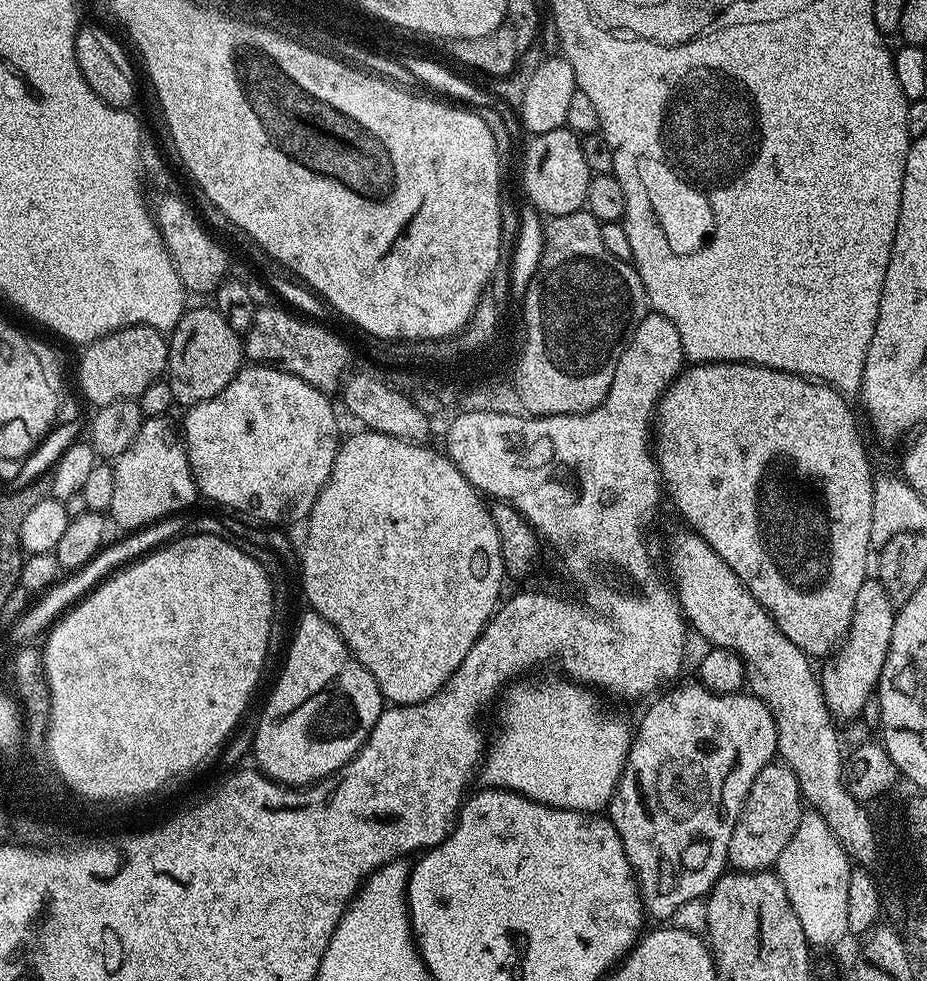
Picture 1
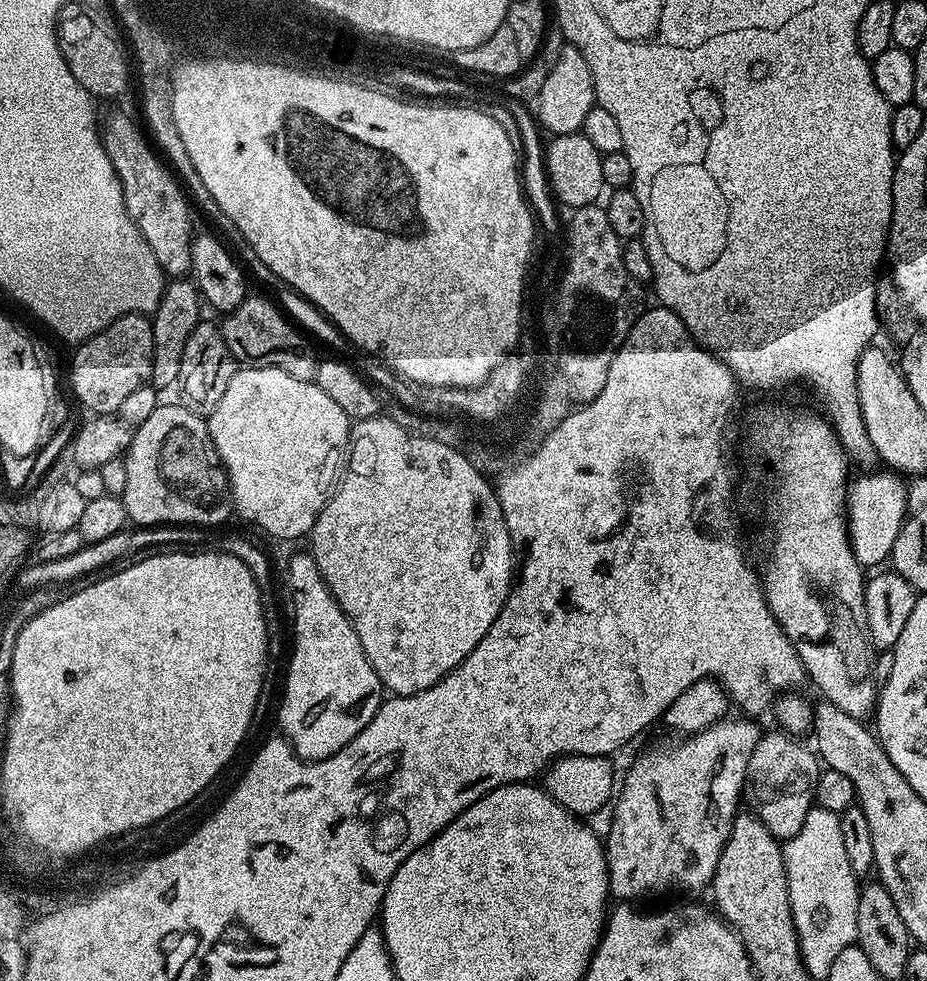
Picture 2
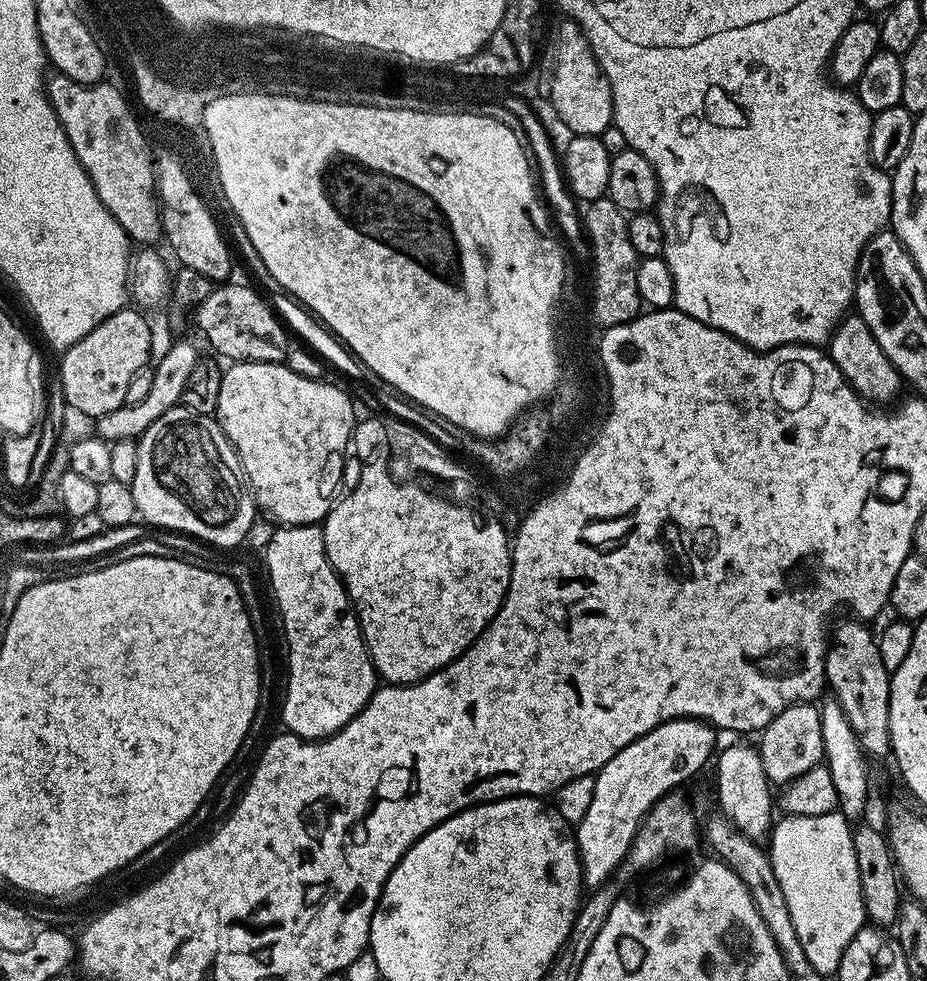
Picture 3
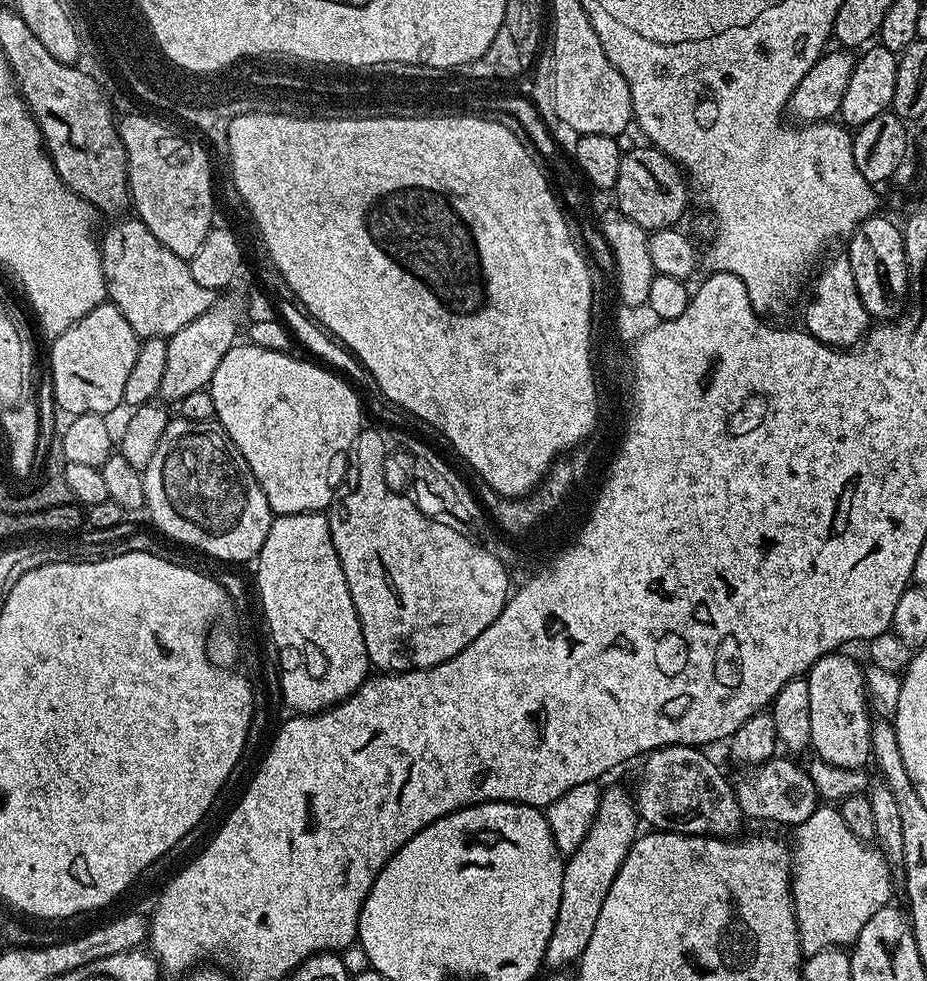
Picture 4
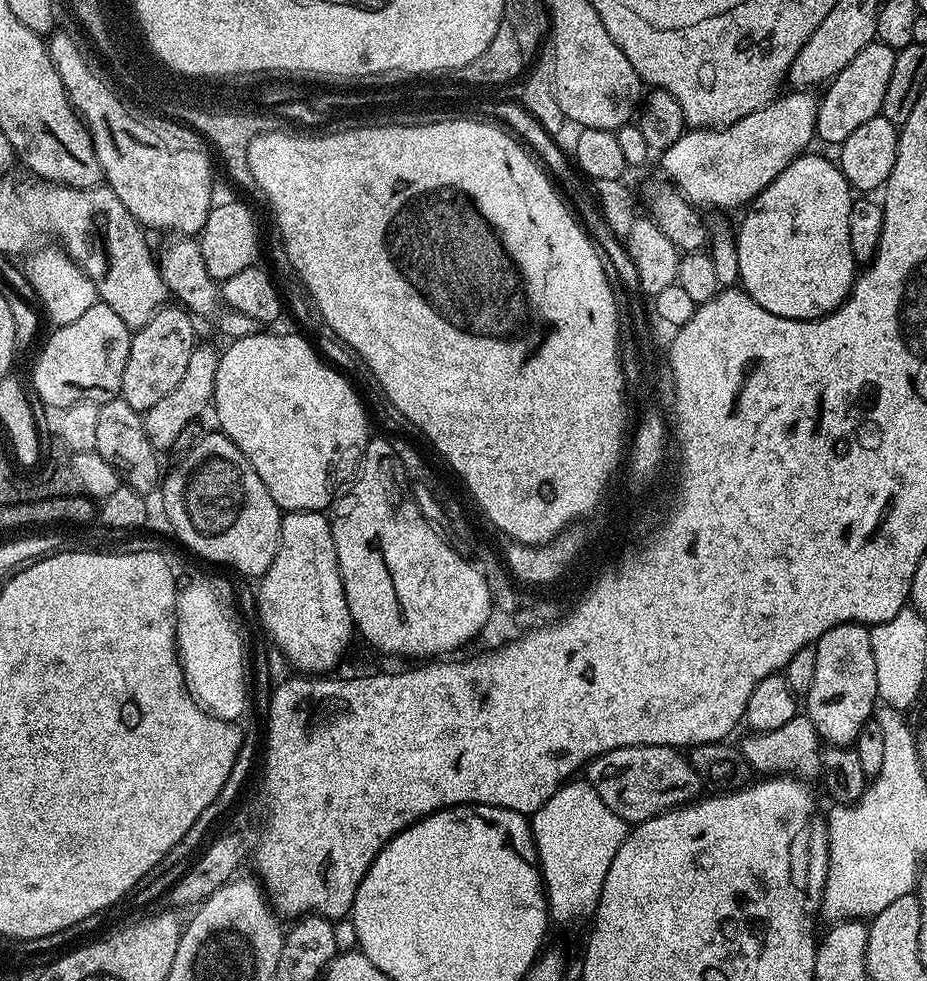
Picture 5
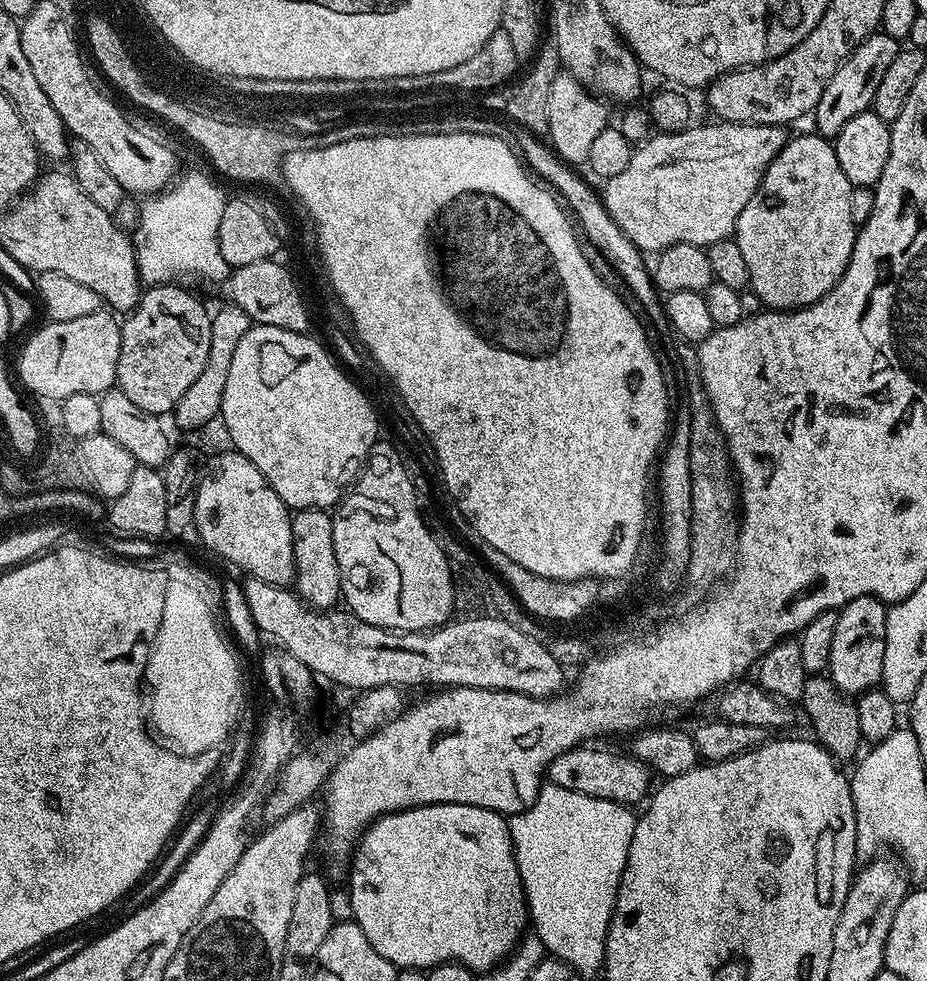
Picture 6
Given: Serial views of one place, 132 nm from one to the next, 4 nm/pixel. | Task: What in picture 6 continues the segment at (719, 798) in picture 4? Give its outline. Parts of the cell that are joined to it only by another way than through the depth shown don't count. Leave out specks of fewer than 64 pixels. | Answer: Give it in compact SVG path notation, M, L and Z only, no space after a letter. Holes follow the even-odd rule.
M592 746L571 748L558 754L558 758L550 762L546 773L547 779L553 784L562 786L562 790L574 790L578 794L590 794L629 806L636 806L640 799L643 801L649 795L650 769L648 765L643 764L631 754L622 756L618 752L607 752L604 748L588 747Z

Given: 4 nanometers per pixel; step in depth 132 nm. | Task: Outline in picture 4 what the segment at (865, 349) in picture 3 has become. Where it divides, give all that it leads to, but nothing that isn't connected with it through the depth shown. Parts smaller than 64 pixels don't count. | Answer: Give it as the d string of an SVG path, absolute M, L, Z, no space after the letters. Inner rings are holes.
M840 254L833 260L827 260L819 265L820 273L819 268L815 273L812 297L804 304L803 327L818 342L828 344L831 348L852 350L868 335L870 317L866 306L862 306L862 298L858 298L858 286L854 286L854 274L850 270L847 255Z

